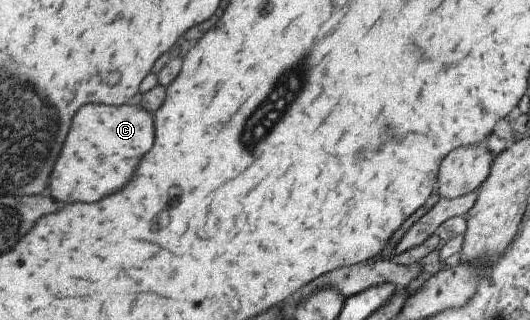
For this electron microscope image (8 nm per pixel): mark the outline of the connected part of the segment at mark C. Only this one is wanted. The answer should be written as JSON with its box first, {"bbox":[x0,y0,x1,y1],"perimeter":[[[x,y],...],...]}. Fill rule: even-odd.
{"bbox":[47,105,153,203],"perimeter":[[[83,105],[71,119],[69,133],[49,173],[47,191],[59,203],[99,201],[127,183],[139,159],[151,149],[151,143],[153,119],[141,107]]]}

